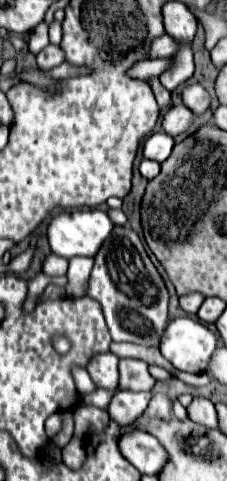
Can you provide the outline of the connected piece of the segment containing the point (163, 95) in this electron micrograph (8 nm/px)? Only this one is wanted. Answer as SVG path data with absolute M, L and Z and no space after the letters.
M155 76L155 78L147 78L147 84L153 88L153 94L155 94L155 98L157 98L159 108L167 108L169 102L171 102L171 94L161 86L159 78L157 78L157 76Z

